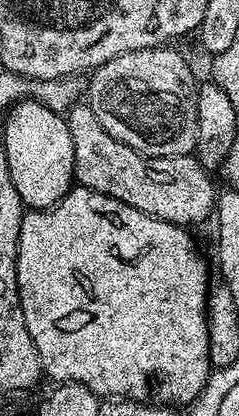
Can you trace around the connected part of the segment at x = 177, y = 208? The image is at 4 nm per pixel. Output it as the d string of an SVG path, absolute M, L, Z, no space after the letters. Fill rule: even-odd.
M77 102L66 113L70 139L74 141L74 180L79 187L89 188L98 194L106 194L110 198L118 198L118 202L126 202L126 206L134 206L134 210L142 210L142 214L150 214L159 220L181 226L200 224L213 215L216 207L217 193L212 192L212 180L207 171L200 167L195 155L187 156L143 156L138 150L118 142L94 118L94 110L87 102Z

